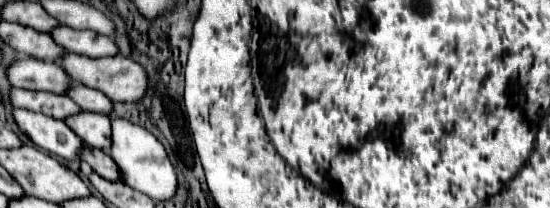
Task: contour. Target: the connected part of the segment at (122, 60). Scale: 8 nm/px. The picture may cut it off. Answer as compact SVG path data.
M65 54L63 68L65 68L65 72L69 72L73 82L95 88L113 102L139 102L145 96L147 86L149 86L147 72L143 70L143 66L121 54L111 56L111 58L89 58L89 56L81 56L81 54Z

